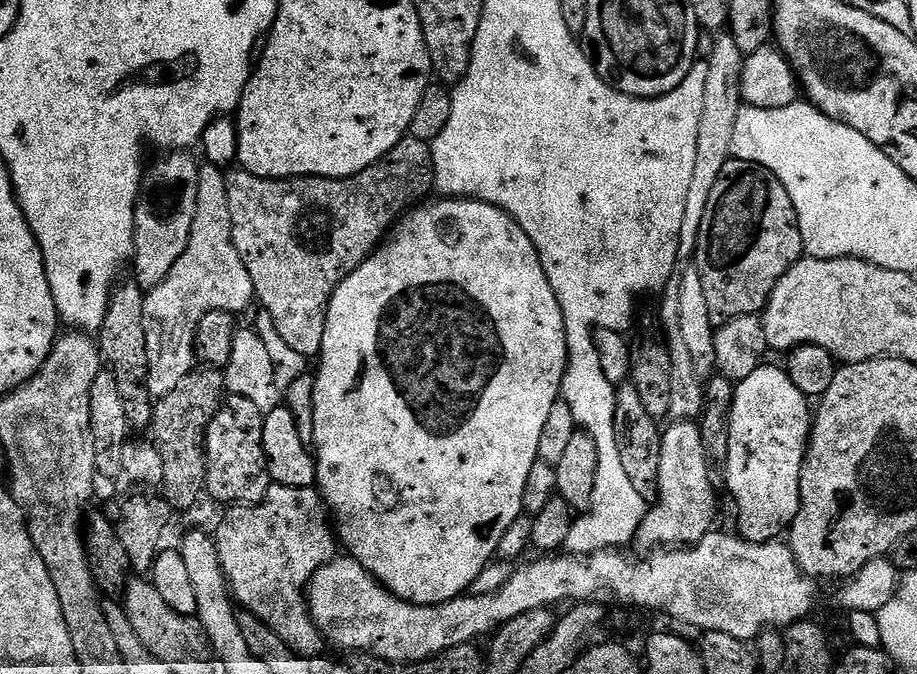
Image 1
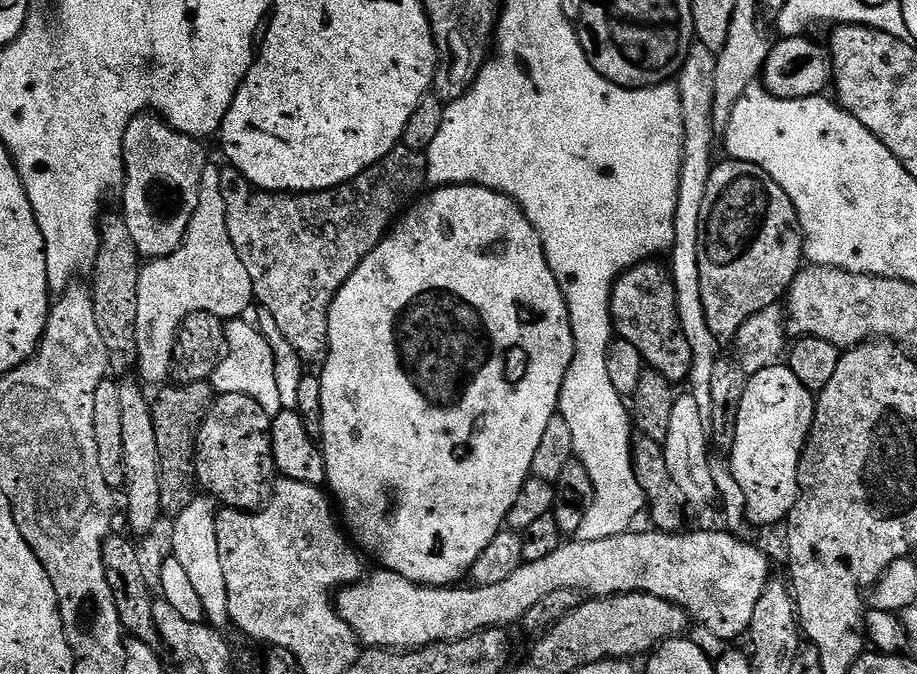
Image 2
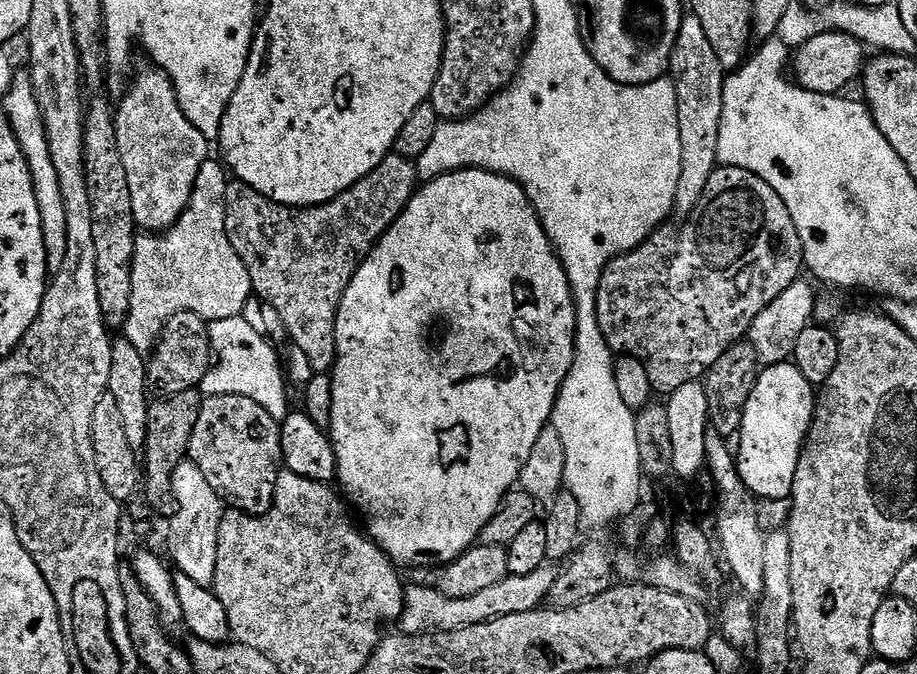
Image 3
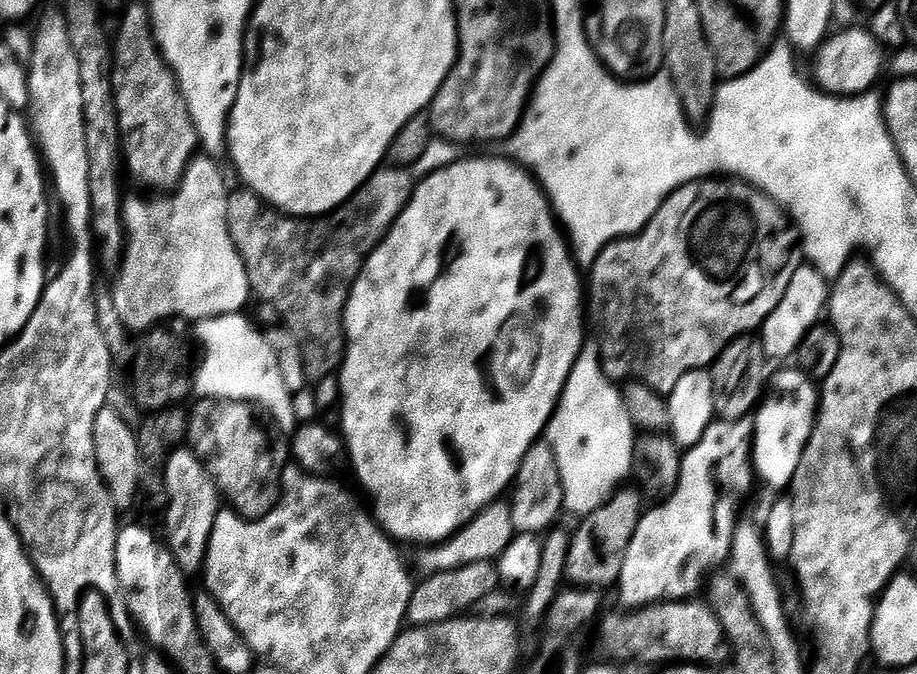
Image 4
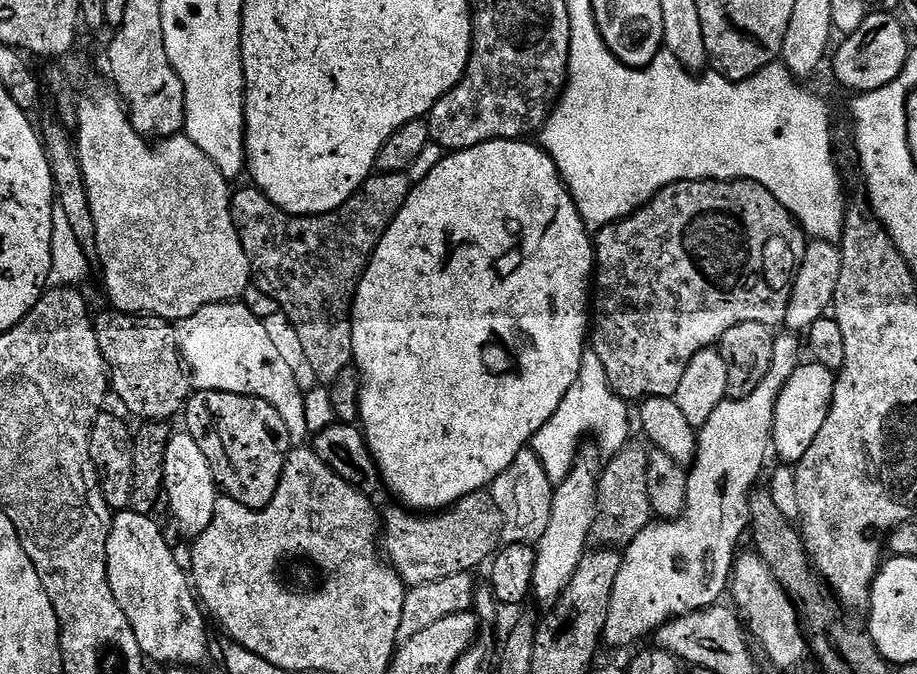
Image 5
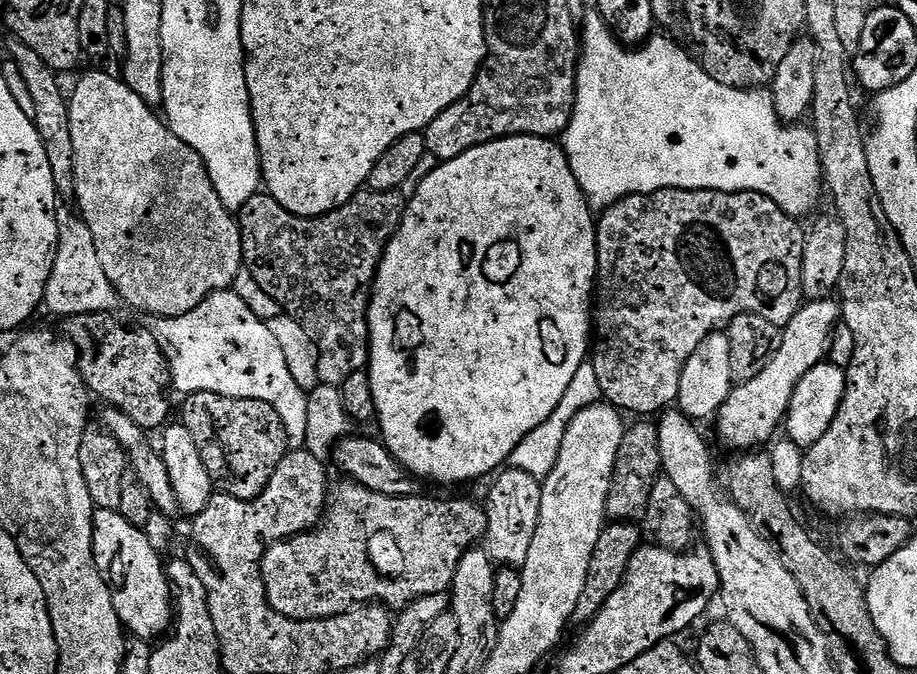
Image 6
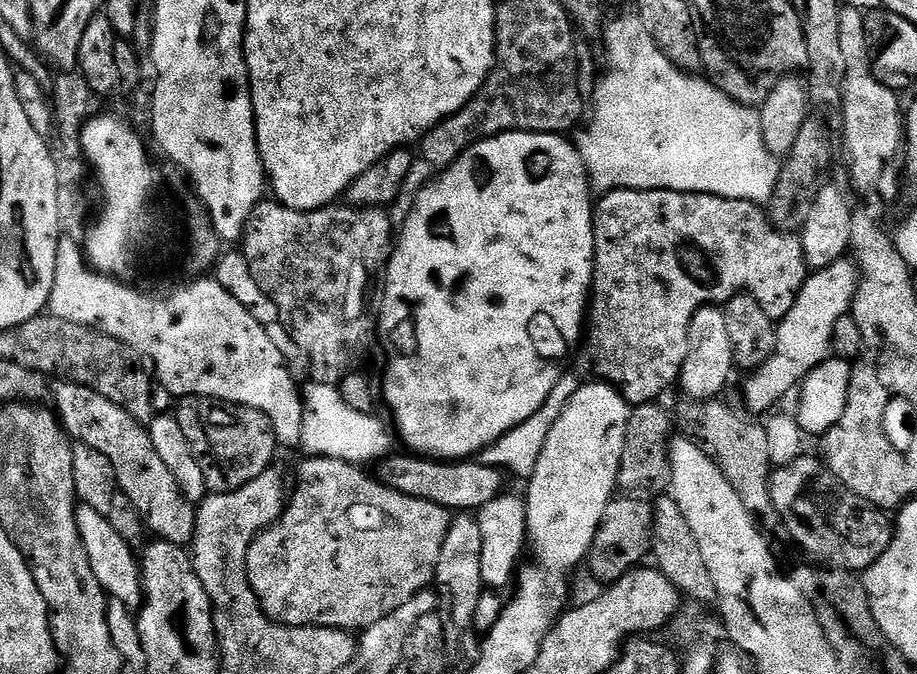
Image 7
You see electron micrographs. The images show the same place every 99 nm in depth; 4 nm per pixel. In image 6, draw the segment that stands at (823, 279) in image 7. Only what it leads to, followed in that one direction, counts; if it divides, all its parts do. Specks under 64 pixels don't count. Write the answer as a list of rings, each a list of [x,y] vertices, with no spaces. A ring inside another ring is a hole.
[[[825,298],[801,303],[794,318],[783,325],[780,345],[765,369],[750,381],[737,383],[716,413],[716,432],[726,447],[736,448],[732,450],[760,450],[776,436],[774,434],[779,428],[781,431],[788,415],[790,398],[794,398],[798,382],[802,382],[808,371],[825,359],[832,332],[841,320],[840,305],[835,299]]]

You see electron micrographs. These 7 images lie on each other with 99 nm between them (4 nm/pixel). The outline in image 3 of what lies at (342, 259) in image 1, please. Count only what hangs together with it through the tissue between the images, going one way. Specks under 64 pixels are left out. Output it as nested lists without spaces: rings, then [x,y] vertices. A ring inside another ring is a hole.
[[[390,154],[375,170],[370,174],[366,174],[366,178],[359,180],[353,188],[347,188],[341,196],[335,196],[333,200],[325,204],[316,204],[313,208],[291,208],[285,204],[279,204],[262,194],[258,194],[258,190],[254,190],[248,184],[242,183],[241,180],[233,179],[229,183],[226,190],[226,234],[230,238],[230,246],[234,246],[234,250],[238,250],[238,258],[242,258],[242,262],[250,274],[253,293],[257,297],[261,296],[259,299],[263,303],[274,306],[274,310],[278,310],[278,318],[282,318],[284,328],[288,331],[288,340],[291,343],[296,343],[297,350],[304,355],[304,360],[312,367],[311,371],[313,373],[331,373],[336,363],[336,315],[338,314],[338,306],[342,302],[342,298],[346,294],[346,290],[350,286],[354,274],[360,268],[360,264],[371,254],[378,241],[388,232],[388,227],[399,218],[404,212],[404,207],[416,195],[418,191],[416,180],[418,181],[417,165],[404,156]]]

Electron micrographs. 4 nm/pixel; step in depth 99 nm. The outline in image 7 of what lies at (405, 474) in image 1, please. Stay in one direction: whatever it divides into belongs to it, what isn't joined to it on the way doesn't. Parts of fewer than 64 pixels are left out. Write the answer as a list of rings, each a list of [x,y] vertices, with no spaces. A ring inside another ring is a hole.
[[[503,132],[503,133],[502,133],[502,134],[498,134],[498,135],[497,135],[497,136],[491,136],[491,137],[490,137],[490,138],[486,138],[486,139],[485,139],[485,140],[480,140],[480,141],[478,141],[478,142],[477,142],[477,144],[472,144],[472,145],[470,145],[470,146],[469,146],[469,148],[468,148],[468,149],[467,149],[467,150],[465,150],[465,152],[464,152],[464,153],[462,153],[462,155],[460,155],[460,156],[459,156],[459,157],[458,157],[458,158],[457,158],[457,159],[456,159],[456,161],[454,161],[454,163],[452,163],[452,165],[451,165],[451,166],[450,166],[450,167],[448,167],[448,168],[446,168],[446,169],[443,169],[443,171],[441,171],[441,172],[440,172],[440,173],[439,173],[439,175],[437,175],[437,176],[436,176],[436,177],[435,177],[435,179],[434,179],[434,180],[432,180],[432,182],[431,182],[431,183],[428,183],[428,185],[427,185],[427,186],[425,186],[425,188],[424,188],[424,189],[423,189],[423,190],[422,190],[422,191],[420,191],[420,192],[419,192],[419,193],[418,193],[418,194],[417,194],[417,201],[416,201],[416,202],[415,202],[415,204],[414,204],[414,206],[413,206],[413,208],[412,208],[412,210],[411,210],[411,212],[410,212],[410,214],[409,214],[409,217],[408,217],[408,219],[406,219],[406,220],[404,220],[404,221],[403,221],[403,222],[402,222],[402,227],[401,227],[401,228],[404,228],[404,229],[402,229],[402,230],[401,230],[401,232],[400,232],[400,229],[399,229],[399,232],[398,232],[398,235],[397,235],[397,236],[396,236],[396,237],[395,237],[395,240],[394,240],[394,247],[393,247],[393,249],[392,249],[392,257],[390,257],[390,258],[389,258],[389,259],[388,259],[388,267],[387,267],[387,269],[386,269],[386,275],[385,275],[385,276],[384,276],[384,277],[383,277],[383,280],[384,280],[384,279],[385,279],[385,280],[384,280],[384,305],[382,305],[382,306],[381,306],[381,308],[380,308],[380,312],[381,312],[381,313],[380,313],[380,312],[379,312],[379,316],[378,316],[378,332],[379,332],[379,335],[380,335],[380,336],[381,336],[381,337],[382,337],[382,344],[385,344],[385,346],[386,346],[386,347],[388,347],[388,369],[386,369],[386,370],[385,370],[385,372],[384,372],[384,376],[383,376],[383,375],[382,375],[382,394],[383,394],[383,397],[384,397],[384,400],[385,400],[385,403],[386,403],[386,408],[387,408],[387,411],[388,411],[388,408],[389,408],[389,410],[390,410],[390,411],[392,411],[392,416],[393,416],[393,418],[394,418],[394,419],[396,419],[396,428],[397,428],[397,429],[396,429],[396,428],[395,428],[395,431],[396,431],[396,432],[397,432],[397,433],[398,433],[398,436],[399,436],[399,432],[398,432],[398,431],[400,431],[400,436],[401,436],[401,438],[402,438],[402,439],[404,439],[404,444],[405,444],[405,446],[406,446],[406,447],[408,447],[408,448],[405,448],[405,449],[408,449],[408,450],[411,450],[411,451],[412,451],[412,452],[413,452],[413,453],[416,453],[416,454],[419,454],[419,455],[420,455],[420,456],[421,456],[421,457],[424,457],[424,458],[439,458],[439,459],[441,459],[441,460],[443,460],[443,461],[445,461],[445,462],[464,462],[464,461],[467,461],[467,460],[468,460],[468,459],[469,459],[469,458],[476,458],[476,457],[479,457],[479,455],[480,455],[480,453],[481,453],[481,452],[483,452],[483,451],[484,451],[484,449],[486,449],[486,448],[488,448],[488,447],[489,447],[489,446],[491,446],[491,444],[497,444],[497,442],[499,442],[499,441],[500,441],[500,440],[501,440],[501,439],[502,439],[502,438],[503,438],[503,437],[504,437],[504,436],[505,436],[505,434],[506,434],[506,433],[507,433],[507,432],[515,432],[515,431],[517,431],[517,429],[519,429],[519,428],[520,428],[520,427],[521,427],[521,426],[520,426],[520,425],[519,425],[519,424],[524,424],[524,423],[526,423],[526,422],[527,422],[527,420],[528,420],[528,419],[530,419],[530,418],[531,418],[531,416],[532,416],[532,415],[534,415],[534,414],[535,414],[535,412],[536,412],[536,411],[538,411],[538,410],[539,410],[539,408],[540,408],[540,407],[542,407],[542,406],[543,406],[543,404],[544,404],[544,403],[546,403],[546,402],[547,402],[547,400],[548,400],[548,399],[550,399],[550,398],[551,398],[551,396],[552,396],[552,391],[554,391],[554,390],[555,390],[555,388],[556,388],[556,387],[558,387],[558,386],[559,386],[559,384],[560,384],[560,379],[562,379],[562,378],[563,378],[563,376],[564,376],[564,371],[566,371],[566,370],[567,370],[567,368],[568,368],[568,359],[570,359],[570,358],[571,358],[571,356],[572,356],[572,351],[574,351],[574,350],[575,350],[575,348],[576,348],[576,347],[578,347],[578,346],[579,346],[579,344],[580,344],[580,331],[582,331],[582,330],[583,330],[583,328],[584,328],[584,324],[585,324],[585,328],[586,328],[586,313],[587,313],[587,312],[588,312],[588,311],[589,311],[589,308],[590,308],[590,293],[591,293],[591,290],[592,290],[592,272],[593,272],[593,270],[595,270],[595,268],[596,268],[596,251],[595,251],[595,250],[594,250],[594,226],[593,226],[593,225],[592,225],[592,214],[593,214],[593,211],[594,211],[594,196],[593,196],[593,200],[592,200],[592,195],[594,195],[594,192],[593,192],[593,189],[592,189],[592,188],[591,188],[591,187],[590,187],[590,181],[589,181],[589,179],[588,179],[588,171],[587,171],[587,170],[586,170],[586,166],[585,166],[585,165],[584,165],[584,163],[583,163],[583,162],[582,162],[582,158],[581,158],[581,157],[580,157],[580,149],[579,149],[579,147],[577,147],[577,145],[576,145],[576,144],[575,144],[575,143],[573,143],[573,141],[572,141],[572,144],[571,144],[571,142],[570,142],[570,141],[568,141],[568,139],[569,139],[569,137],[568,137],[568,136],[567,136],[567,135],[564,135],[564,134],[557,134],[557,133],[555,133],[555,132]]]

